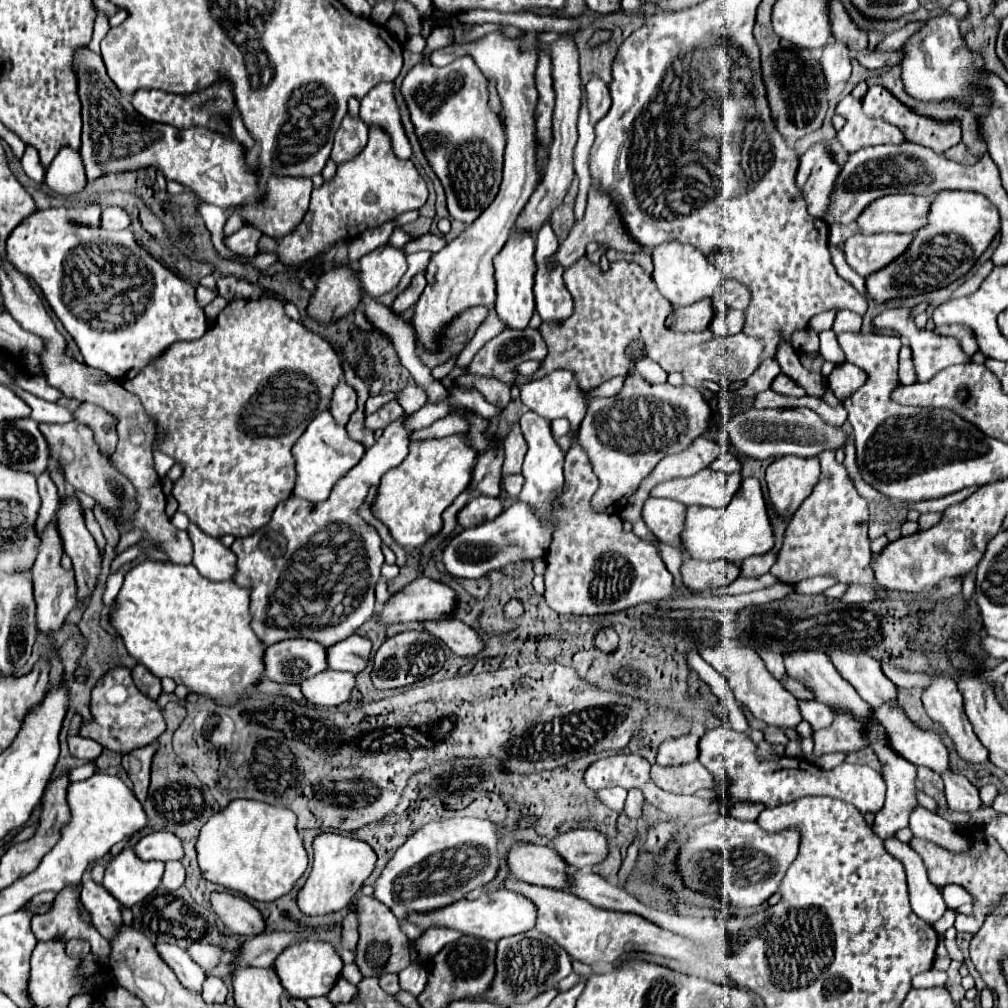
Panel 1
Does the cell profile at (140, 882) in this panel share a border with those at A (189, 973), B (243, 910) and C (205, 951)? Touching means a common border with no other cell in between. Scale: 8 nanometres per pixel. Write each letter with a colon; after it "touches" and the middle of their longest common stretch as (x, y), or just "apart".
A: apart
B: apart
C: apart

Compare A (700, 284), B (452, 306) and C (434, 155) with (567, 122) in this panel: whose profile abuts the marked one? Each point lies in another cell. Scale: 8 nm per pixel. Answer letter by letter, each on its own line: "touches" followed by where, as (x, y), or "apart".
A: apart
B: touches (529, 198)
C: apart

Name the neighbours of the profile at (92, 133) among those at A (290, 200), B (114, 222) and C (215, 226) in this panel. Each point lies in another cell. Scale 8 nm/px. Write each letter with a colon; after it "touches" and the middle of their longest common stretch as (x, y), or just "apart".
A: touches (255, 200)
B: apart
C: touches (214, 205)

